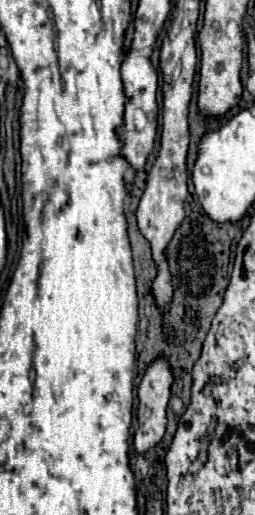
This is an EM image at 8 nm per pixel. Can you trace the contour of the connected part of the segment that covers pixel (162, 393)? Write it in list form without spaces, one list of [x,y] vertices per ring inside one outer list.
[[[164,356],[156,358],[144,372],[138,386],[138,430],[134,432],[134,446],[138,454],[146,454],[164,436],[172,382],[172,366]]]

